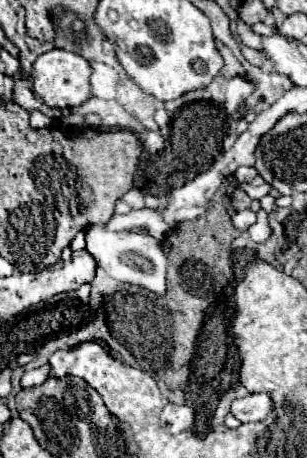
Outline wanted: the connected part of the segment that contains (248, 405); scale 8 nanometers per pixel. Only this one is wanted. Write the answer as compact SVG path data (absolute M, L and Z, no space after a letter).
M251 394L231 404L231 414L241 422L265 420L271 410L273 410L273 400L269 394Z

